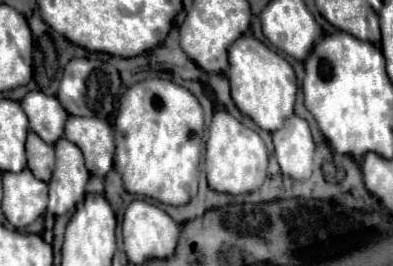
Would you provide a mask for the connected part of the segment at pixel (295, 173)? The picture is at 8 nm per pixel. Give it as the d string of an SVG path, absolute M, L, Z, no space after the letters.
M292 115L282 129L272 133L272 139L282 175L292 179L308 179L314 157L314 139L308 121Z

